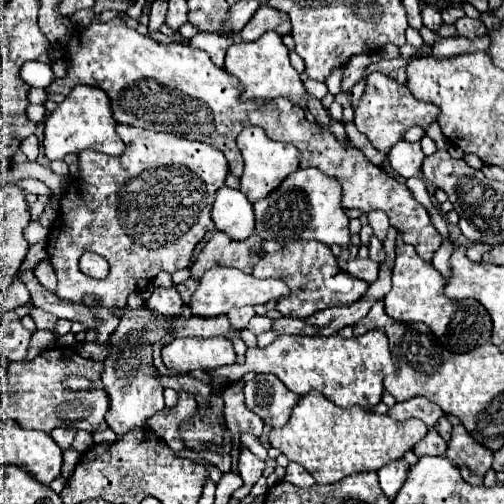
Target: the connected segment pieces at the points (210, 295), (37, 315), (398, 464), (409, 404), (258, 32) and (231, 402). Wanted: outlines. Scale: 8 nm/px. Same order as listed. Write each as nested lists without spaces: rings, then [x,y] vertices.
[[[214,266],[214,268],[206,270],[204,276],[200,278],[200,284],[198,284],[196,292],[192,294],[190,310],[192,310],[194,316],[212,318],[212,316],[228,314],[232,308],[266,304],[270,300],[278,300],[278,298],[288,296],[288,294],[290,294],[290,288],[280,278],[260,280],[260,278],[254,278],[252,274],[246,274],[246,272],[242,272],[238,268],[232,268],[232,266]]]
[[[34,308],[34,310],[30,312],[30,316],[34,318],[38,330],[50,330],[52,334],[56,334],[58,316],[54,316],[54,314],[50,314],[50,312],[44,312],[44,310],[40,310],[40,308]]]
[[[394,460],[394,462],[388,462],[386,466],[382,466],[378,470],[378,478],[380,478],[380,486],[384,490],[384,494],[392,500],[396,496],[396,492],[402,488],[404,480],[406,480],[406,474],[408,474],[408,464],[406,460]]]
[[[422,396],[412,398],[412,400],[406,400],[406,402],[396,402],[396,404],[388,410],[388,416],[392,416],[394,420],[418,418],[418,420],[422,420],[428,428],[432,428],[442,414],[444,414],[444,412],[442,412],[434,402],[430,402],[428,398],[422,398]]]
[[[262,4],[262,8],[254,14],[254,18],[240,32],[240,38],[244,42],[254,42],[268,30],[274,30],[280,36],[286,36],[292,32],[292,26],[290,26],[290,18],[286,16],[286,12],[280,12]]]
[[[236,380],[234,386],[226,386],[222,392],[224,398],[224,420],[226,428],[232,436],[240,436],[242,432],[250,432],[252,436],[260,438],[264,422],[246,408],[244,404],[244,380]]]

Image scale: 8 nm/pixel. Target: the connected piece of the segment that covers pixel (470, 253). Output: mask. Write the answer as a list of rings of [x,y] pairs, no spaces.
[[[470,244],[470,246],[466,248],[466,256],[468,256],[472,262],[480,262],[482,256],[484,256],[488,250],[490,250],[488,244]]]

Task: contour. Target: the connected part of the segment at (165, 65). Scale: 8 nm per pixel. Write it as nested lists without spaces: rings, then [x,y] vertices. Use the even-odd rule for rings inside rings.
[[[122,18],[110,22],[92,22],[90,28],[78,30],[68,44],[68,58],[72,68],[66,78],[54,80],[48,88],[52,92],[68,94],[78,84],[102,88],[112,102],[114,118],[118,124],[140,126],[146,130],[176,134],[186,140],[206,142],[222,150],[230,172],[242,176],[242,154],[236,146],[236,136],[246,126],[262,126],[272,140],[288,142],[300,152],[300,168],[318,168],[334,176],[342,184],[344,208],[360,208],[364,212],[384,210],[390,224],[402,232],[406,244],[412,244],[422,260],[432,262],[434,252],[442,244],[442,236],[432,226],[428,210],[410,196],[410,190],[374,166],[356,146],[340,144],[336,136],[316,122],[308,122],[304,110],[290,100],[282,100],[282,112],[276,102],[242,102],[242,84],[226,70],[212,64],[206,52],[182,44],[158,44],[150,36],[142,36],[128,28]]]

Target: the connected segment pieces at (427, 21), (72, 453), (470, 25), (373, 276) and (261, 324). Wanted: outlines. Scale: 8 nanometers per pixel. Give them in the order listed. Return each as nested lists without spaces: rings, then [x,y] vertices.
[[[430,6],[422,8],[422,18],[424,18],[424,26],[430,28],[432,32],[438,32],[438,28],[444,24],[440,12],[436,8],[430,8]]]
[[[68,448],[64,452],[64,466],[62,466],[62,472],[60,472],[62,478],[70,478],[72,476],[72,472],[74,472],[74,468],[78,464],[78,458],[80,458],[80,454],[74,448]]]
[[[464,16],[464,18],[460,18],[460,20],[456,22],[456,30],[458,30],[460,36],[470,38],[470,40],[486,34],[486,26],[482,24],[482,20],[472,20],[472,18],[468,18],[468,16]]]
[[[354,258],[354,260],[348,260],[346,262],[346,272],[352,274],[354,278],[360,278],[368,284],[376,282],[378,280],[378,264],[374,260],[362,260],[362,258]]]
[[[254,316],[246,328],[248,328],[250,332],[254,332],[254,334],[262,334],[262,332],[270,330],[272,322],[274,322],[274,320],[270,320],[268,316]]]

